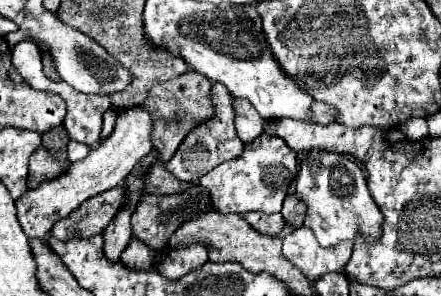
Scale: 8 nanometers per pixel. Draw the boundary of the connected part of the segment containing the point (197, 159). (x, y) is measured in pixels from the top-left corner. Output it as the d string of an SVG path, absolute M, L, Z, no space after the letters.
M211 81L211 103L213 103L215 115L211 119L207 119L205 123L197 125L195 129L191 129L191 133L183 139L183 143L179 145L175 155L165 163L167 171L177 175L177 179L181 179L181 181L197 183L207 171L215 169L223 161L229 161L229 159L235 159L241 155L245 143L239 139L239 135L235 131L233 101L235 101L235 97L227 91L227 87L223 87L217 81Z

